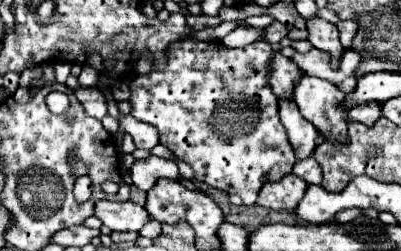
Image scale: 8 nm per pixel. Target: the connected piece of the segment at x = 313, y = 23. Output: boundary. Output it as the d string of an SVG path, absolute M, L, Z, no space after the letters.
M311 16L311 18L307 18L307 30L309 30L309 42L319 50L329 52L333 68L337 68L341 52L343 52L337 26L319 16Z

